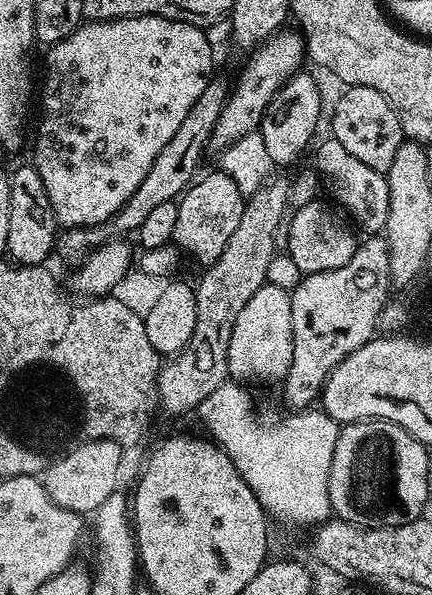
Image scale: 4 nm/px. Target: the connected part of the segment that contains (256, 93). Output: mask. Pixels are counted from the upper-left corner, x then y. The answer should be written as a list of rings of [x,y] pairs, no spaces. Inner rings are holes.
[[[282,28],[277,33],[255,47],[246,67],[238,74],[238,83],[229,91],[224,108],[220,112],[220,120],[216,120],[216,128],[210,137],[209,149],[221,152],[241,137],[257,131],[262,125],[262,117],[272,100],[272,96],[289,78],[303,69],[302,58],[307,57],[305,41],[297,29]]]

